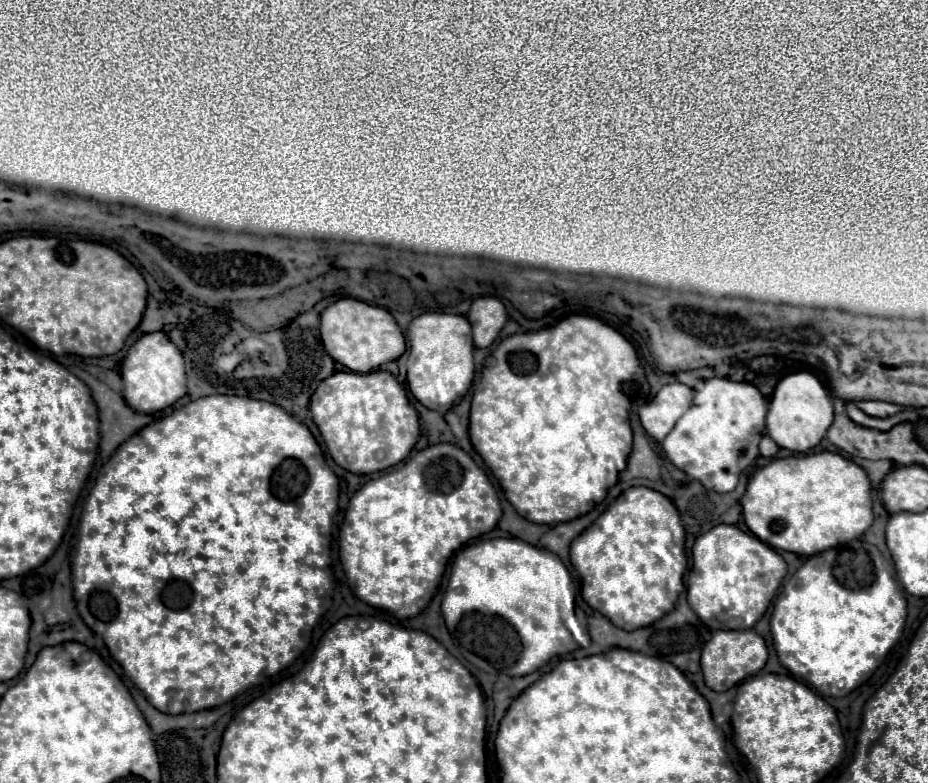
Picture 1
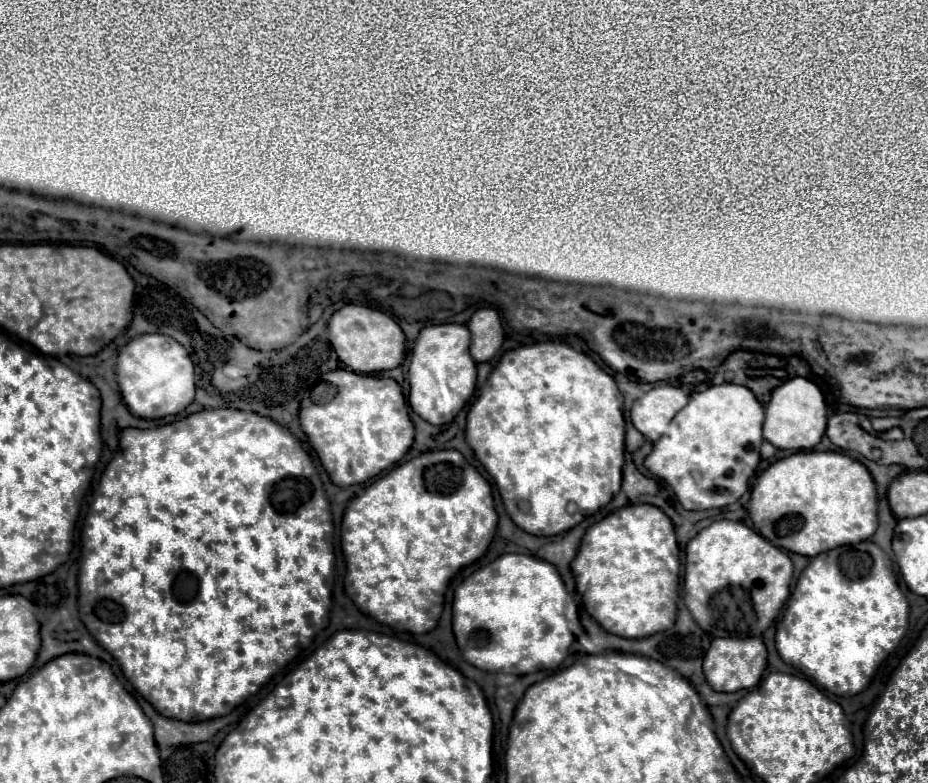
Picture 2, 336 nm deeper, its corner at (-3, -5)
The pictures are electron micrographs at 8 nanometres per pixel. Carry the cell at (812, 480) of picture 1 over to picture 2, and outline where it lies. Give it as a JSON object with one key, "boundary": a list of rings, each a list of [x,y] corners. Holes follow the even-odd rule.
{"boundary":[[[799,451],[785,459],[775,461],[758,475],[755,487],[751,488],[748,512],[755,529],[771,541],[775,547],[815,557],[823,551],[831,551],[841,545],[855,545],[869,539],[877,529],[877,493],[875,483],[865,465],[859,461],[835,453],[835,451]]]}

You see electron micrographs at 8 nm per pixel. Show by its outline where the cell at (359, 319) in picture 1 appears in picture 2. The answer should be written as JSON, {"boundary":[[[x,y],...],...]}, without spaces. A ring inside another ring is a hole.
{"boundary":[[[345,305],[329,319],[329,341],[339,355],[339,361],[355,373],[379,373],[395,369],[405,355],[405,335],[401,327],[385,313],[363,307]]]}

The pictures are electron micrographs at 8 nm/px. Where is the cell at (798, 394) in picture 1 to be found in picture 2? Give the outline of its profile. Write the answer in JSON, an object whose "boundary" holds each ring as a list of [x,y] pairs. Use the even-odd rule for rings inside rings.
{"boundary":[[[795,377],[771,393],[771,401],[765,405],[765,423],[763,437],[779,447],[789,451],[813,449],[827,429],[827,407],[823,393],[815,383],[805,377]]]}

